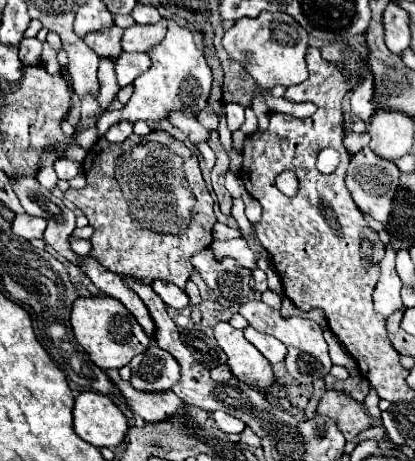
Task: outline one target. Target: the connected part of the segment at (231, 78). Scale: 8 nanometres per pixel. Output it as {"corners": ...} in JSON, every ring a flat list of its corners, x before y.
{"corners":[[227,56,219,58,225,72,225,84,223,84,223,100,225,102,237,102,241,106,249,106,253,100,253,92,257,84,253,84,253,78,235,62,231,62]]}

